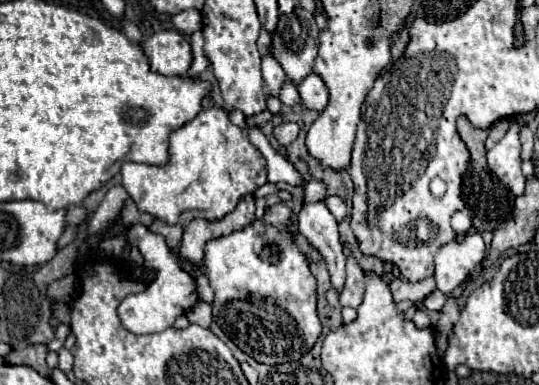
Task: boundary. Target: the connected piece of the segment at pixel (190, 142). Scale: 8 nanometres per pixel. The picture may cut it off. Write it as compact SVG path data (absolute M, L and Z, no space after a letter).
M202 109L194 119L184 123L180 129L170 133L170 149L168 149L168 163L166 165L144 165L126 161L120 167L122 185L128 195L134 199L140 211L146 211L162 221L168 223L186 223L192 217L204 217L216 221L228 215L240 201L244 193L254 193L260 185L266 183L266 159L260 151L250 143L248 135L230 123L228 113L224 109Z

